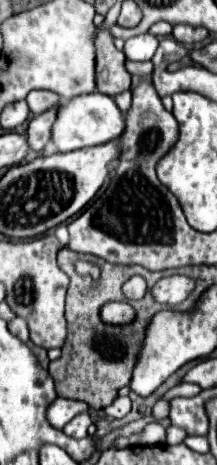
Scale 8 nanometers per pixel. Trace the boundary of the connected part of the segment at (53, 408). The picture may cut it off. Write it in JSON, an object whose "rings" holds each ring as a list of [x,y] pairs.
{"rings":[[[56,398],[46,410],[46,418],[48,418],[50,426],[62,430],[80,412],[88,412],[88,406],[84,402],[76,402],[76,400],[68,400],[68,398]]]}

